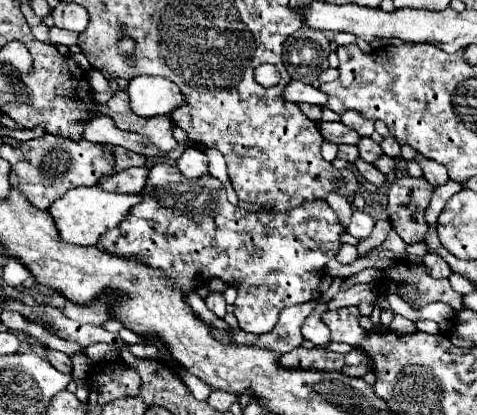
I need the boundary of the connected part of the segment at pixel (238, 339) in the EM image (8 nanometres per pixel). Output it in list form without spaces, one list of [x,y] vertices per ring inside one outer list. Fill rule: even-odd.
[[[313,300],[311,304],[307,302],[307,304],[283,308],[279,314],[277,326],[271,332],[257,336],[257,334],[239,330],[239,332],[233,332],[233,342],[241,344],[241,346],[257,346],[257,348],[285,354],[303,342],[301,326],[303,326],[305,318],[313,312],[313,308],[317,308],[317,300]]]

